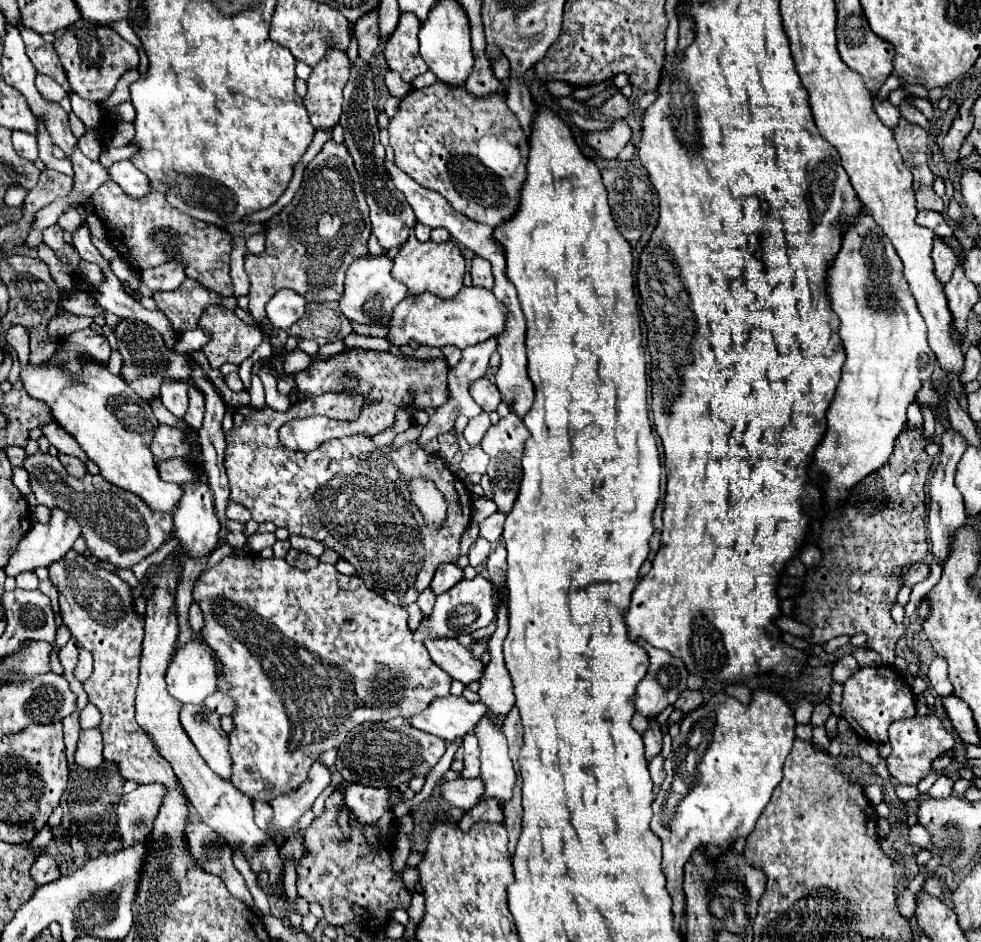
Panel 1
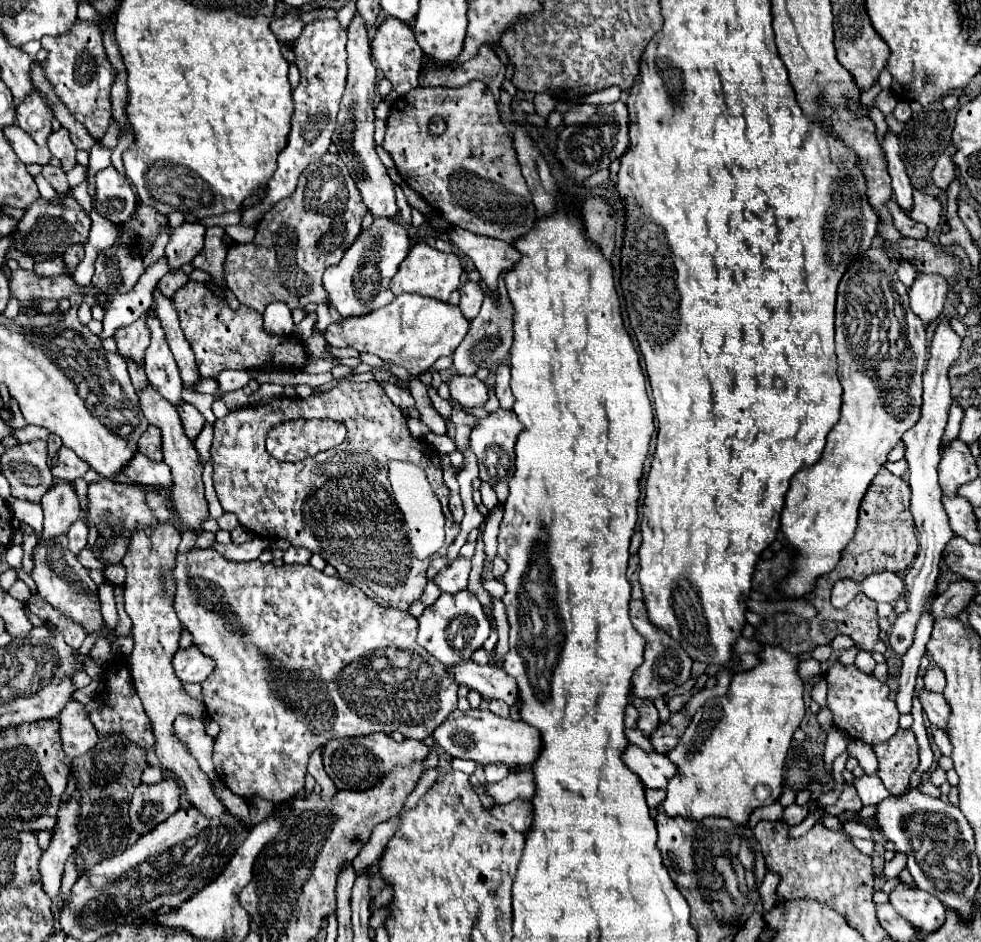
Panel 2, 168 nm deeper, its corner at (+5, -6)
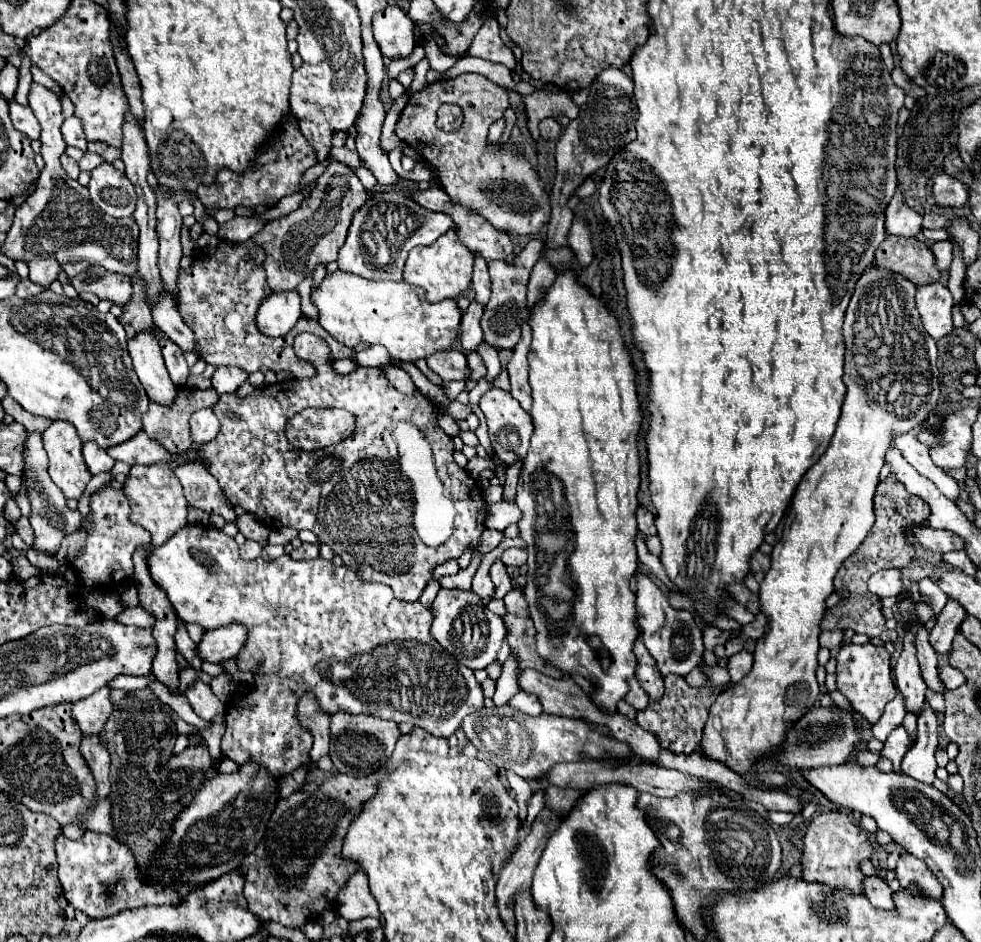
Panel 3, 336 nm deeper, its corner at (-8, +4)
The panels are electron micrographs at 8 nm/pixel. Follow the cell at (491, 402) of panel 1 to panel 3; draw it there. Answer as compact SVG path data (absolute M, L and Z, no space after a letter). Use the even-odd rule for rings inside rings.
M443 351L427 357L427 365L435 371L443 381L469 381L471 369L467 365L467 357L461 351Z

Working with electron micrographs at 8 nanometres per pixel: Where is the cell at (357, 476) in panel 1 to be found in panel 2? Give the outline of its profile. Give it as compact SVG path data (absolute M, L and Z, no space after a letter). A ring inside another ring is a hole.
M374 381L344 383L308 399L280 397L268 403L246 405L242 409L230 411L226 417L216 419L214 423L214 443L212 443L210 461L214 469L212 481L218 493L220 505L224 511L234 513L242 527L246 527L248 531L260 537L286 539L292 545L306 547L308 551L322 555L326 563L336 567L342 581L350 581L352 585L362 589L368 597L378 601L382 607L396 607L404 611L414 601L418 601L426 587L426 569L430 565L430 559L433 556L444 556L437 554L441 554L442 551L446 553L448 545L452 545L452 541L460 531L448 509L448 487L442 481L440 453L426 439L412 437L408 429L408 421L402 415L402 411L388 399L384 389ZM296 417L342 419L348 429L348 435L344 443L336 449L330 449L326 453L314 455L298 463L282 463L270 457L270 453L264 447L264 441L266 441L268 429L272 429L276 423L284 419L296 419ZM444 515L446 543L444 541L444 545L430 559L424 559L424 561L416 559L416 555L410 549L410 537L418 537L418 539L444 537Z

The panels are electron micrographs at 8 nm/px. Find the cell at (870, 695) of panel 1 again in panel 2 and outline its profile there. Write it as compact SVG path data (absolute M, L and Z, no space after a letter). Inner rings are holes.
M838 659L826 671L828 681L828 707L834 713L834 725L846 731L852 739L862 739L868 745L888 741L898 731L900 713L896 703L888 697L890 689L874 675L860 671L856 665L842 665Z

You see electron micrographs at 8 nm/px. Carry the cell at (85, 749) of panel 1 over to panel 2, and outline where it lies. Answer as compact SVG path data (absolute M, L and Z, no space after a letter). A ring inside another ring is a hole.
M72 699L58 715L58 721L60 721L60 737L64 743L64 753L68 757L72 759L80 757L96 745L98 735L94 723L90 723L90 713L86 711L84 703Z

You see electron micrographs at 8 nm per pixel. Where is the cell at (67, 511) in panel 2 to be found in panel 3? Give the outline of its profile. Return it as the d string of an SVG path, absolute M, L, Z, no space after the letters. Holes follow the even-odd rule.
M53 421L49 429L43 431L43 445L45 451L49 455L49 475L53 479L53 483L63 491L63 495L67 499L81 499L83 491L87 487L87 483L91 481L91 473L83 461L81 455L81 439L75 433L75 427L67 421Z

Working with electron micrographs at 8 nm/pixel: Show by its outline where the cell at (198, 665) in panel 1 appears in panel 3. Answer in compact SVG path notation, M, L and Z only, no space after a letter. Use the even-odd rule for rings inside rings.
M227 625L223 629L207 631L197 645L199 659L209 663L221 663L225 659L231 659L243 647L245 633L247 629L243 629L243 625Z

